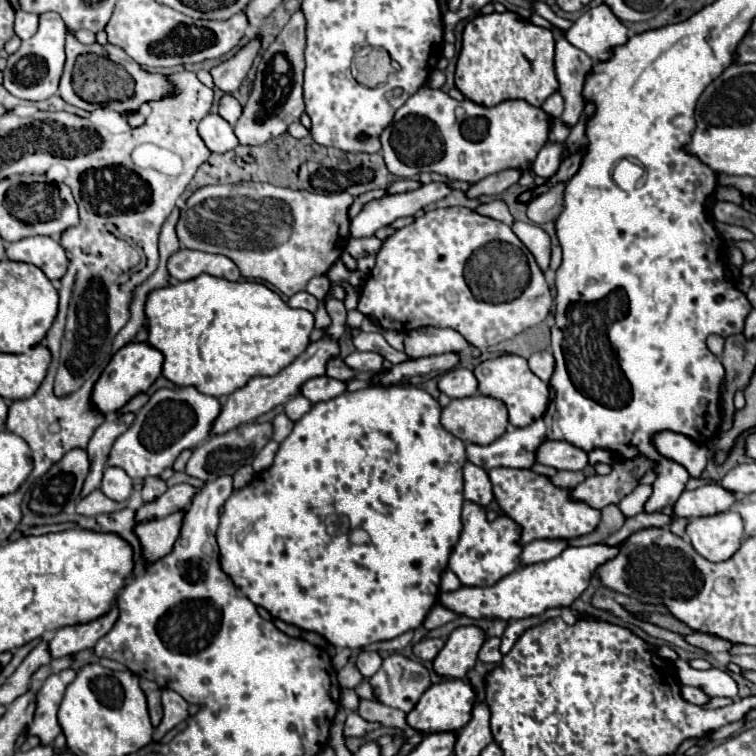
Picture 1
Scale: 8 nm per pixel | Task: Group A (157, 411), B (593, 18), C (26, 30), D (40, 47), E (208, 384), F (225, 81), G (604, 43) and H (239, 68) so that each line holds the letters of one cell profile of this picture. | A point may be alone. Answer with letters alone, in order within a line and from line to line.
A
B G
C
D
E
F H

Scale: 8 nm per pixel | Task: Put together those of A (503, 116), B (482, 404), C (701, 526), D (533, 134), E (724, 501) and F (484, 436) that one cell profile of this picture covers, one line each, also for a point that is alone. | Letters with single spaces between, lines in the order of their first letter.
A D
B F
C
E

